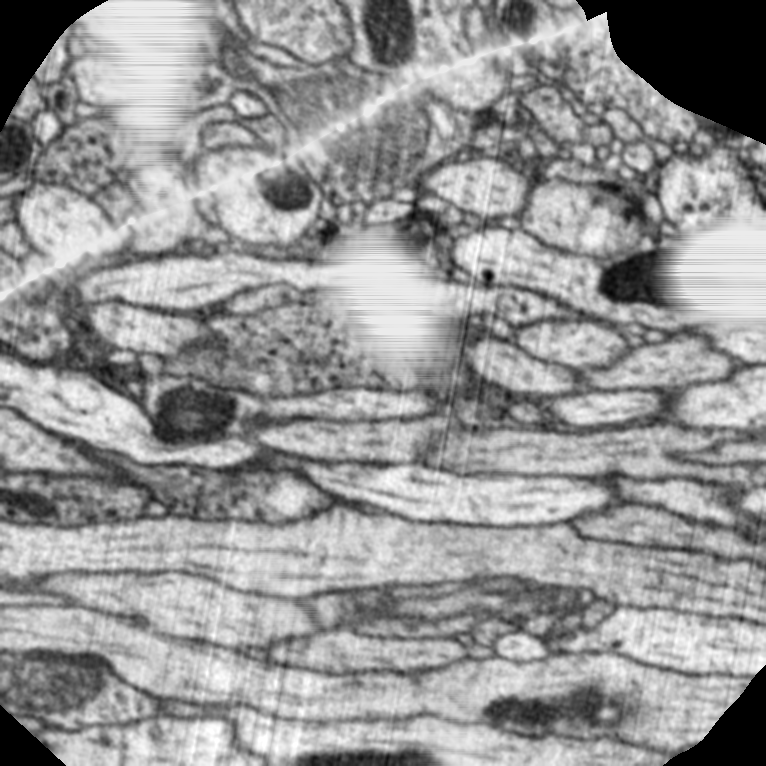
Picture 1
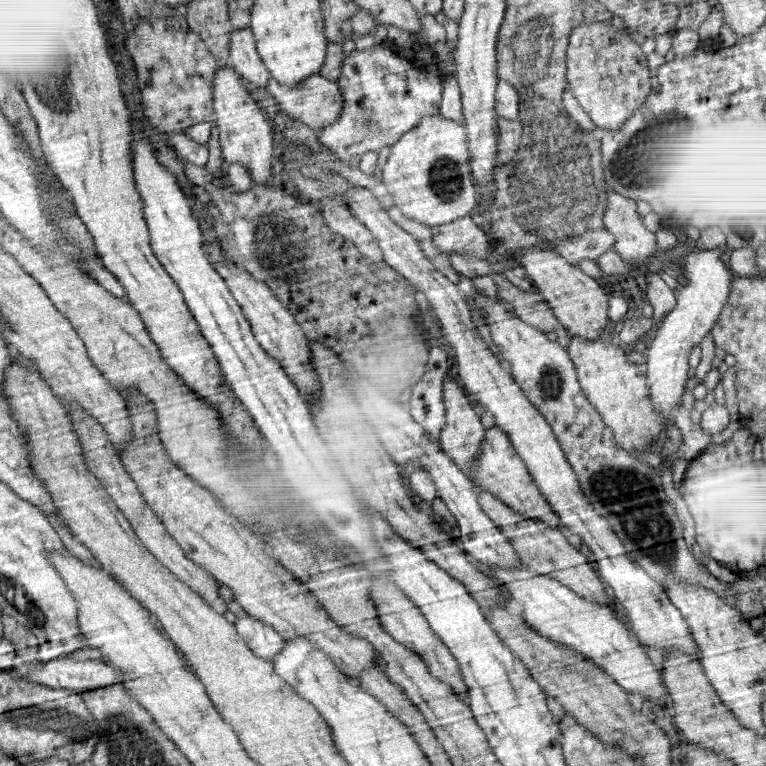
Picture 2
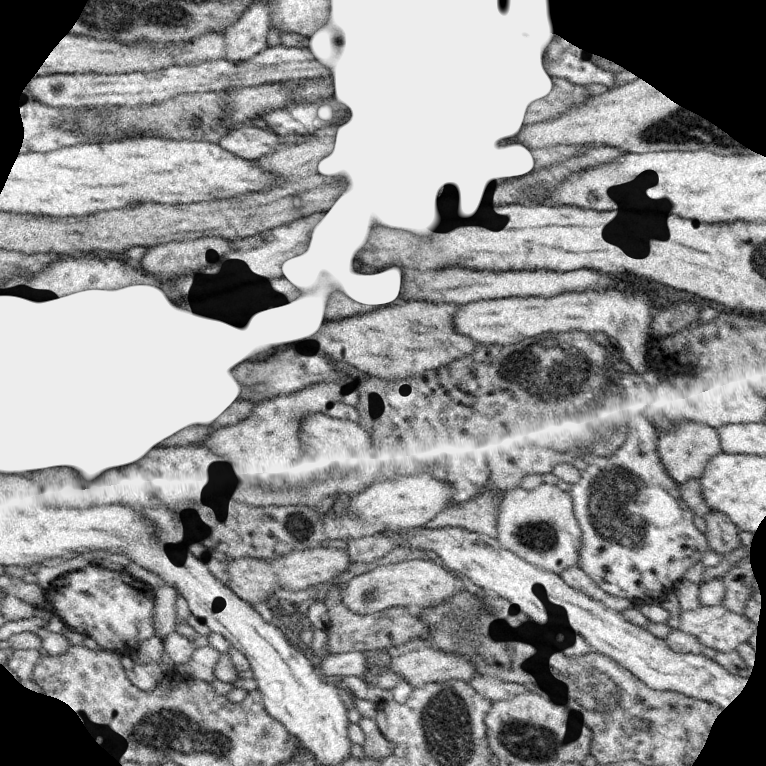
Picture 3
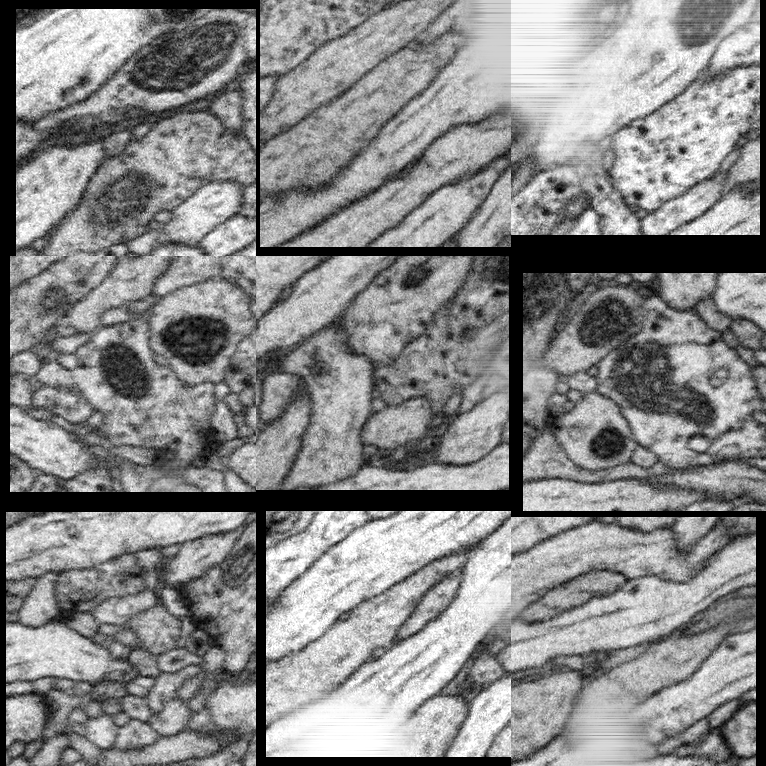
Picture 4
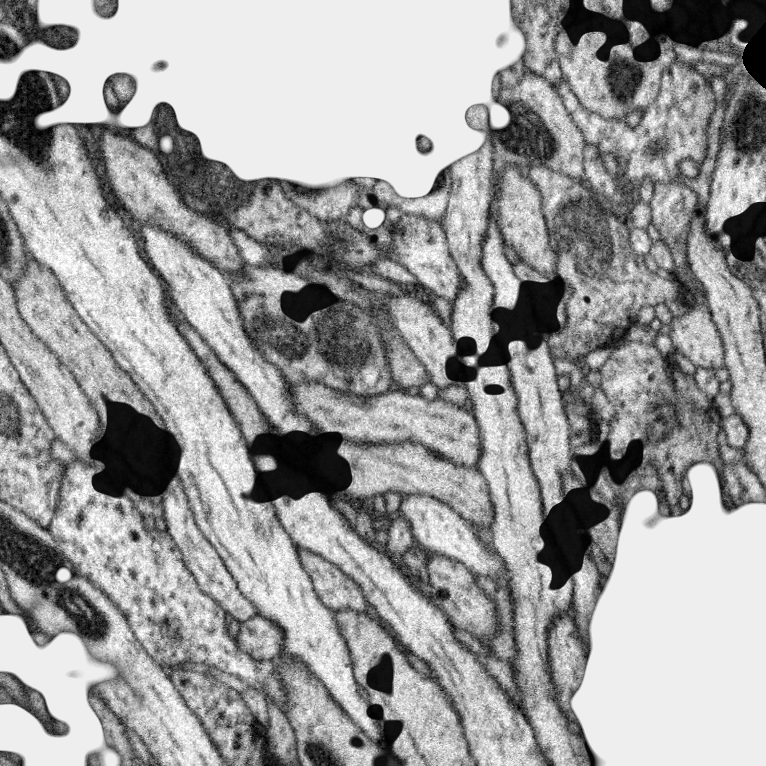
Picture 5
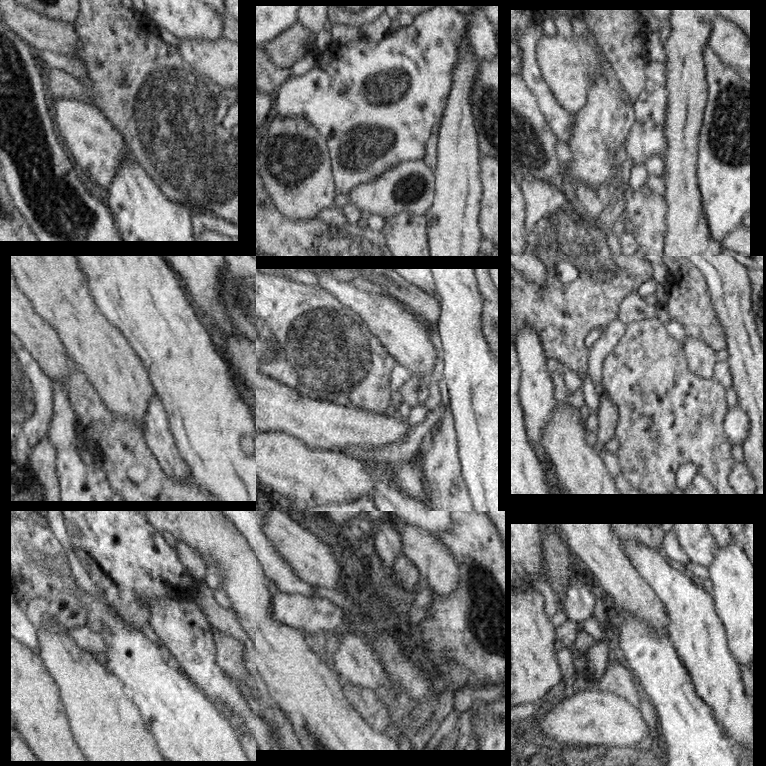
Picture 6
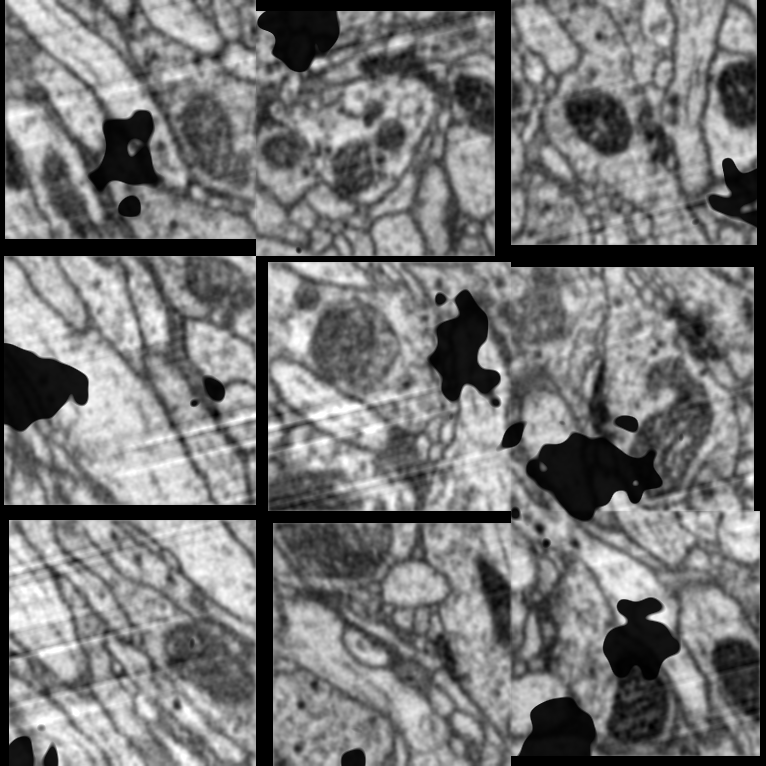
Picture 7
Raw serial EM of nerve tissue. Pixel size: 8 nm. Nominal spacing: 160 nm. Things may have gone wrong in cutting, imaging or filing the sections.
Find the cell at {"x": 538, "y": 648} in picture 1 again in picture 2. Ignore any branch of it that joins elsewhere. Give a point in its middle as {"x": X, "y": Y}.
{"x": 264, "y": 640}

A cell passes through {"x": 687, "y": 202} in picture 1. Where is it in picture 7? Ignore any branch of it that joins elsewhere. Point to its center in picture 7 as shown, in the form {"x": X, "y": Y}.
{"x": 699, "y": 513}

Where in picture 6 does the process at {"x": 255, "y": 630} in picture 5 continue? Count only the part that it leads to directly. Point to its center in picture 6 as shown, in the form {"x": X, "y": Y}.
{"x": 303, "y": 613}

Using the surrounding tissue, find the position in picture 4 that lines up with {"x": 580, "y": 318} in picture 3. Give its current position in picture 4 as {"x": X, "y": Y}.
{"x": 21, "y": 224}

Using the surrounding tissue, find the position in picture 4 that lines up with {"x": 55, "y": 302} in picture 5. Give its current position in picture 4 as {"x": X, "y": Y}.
{"x": 458, "y": 44}

